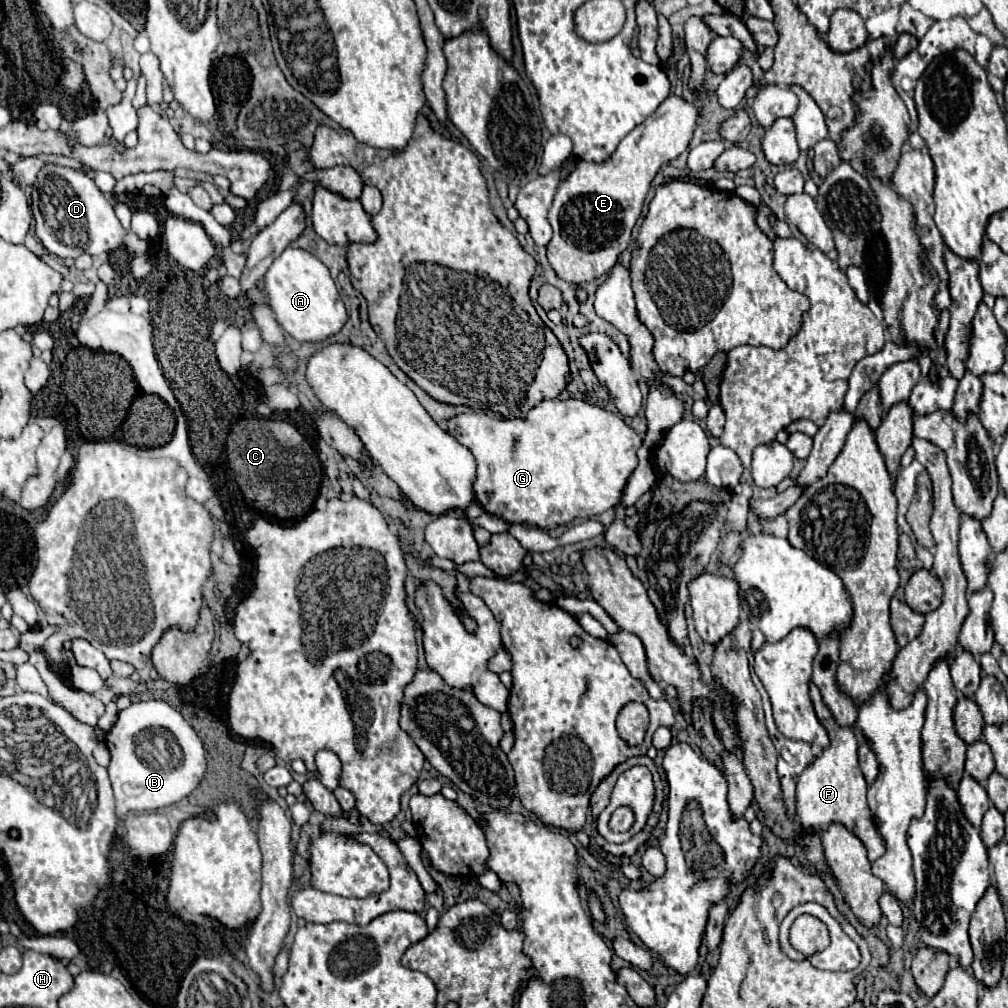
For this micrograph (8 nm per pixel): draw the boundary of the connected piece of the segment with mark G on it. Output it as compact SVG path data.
M552 399L534 407L526 419L492 419L484 413L462 413L448 421L448 433L472 451L478 477L474 483L476 501L484 511L506 519L508 523L526 523L540 529L552 529L576 519L592 519L620 503L628 477L638 465L636 451L642 439L620 415L580 399Z

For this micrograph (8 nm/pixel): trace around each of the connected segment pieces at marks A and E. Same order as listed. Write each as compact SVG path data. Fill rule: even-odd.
M288 247L272 265L264 277L264 291L268 303L276 313L278 323L298 343L320 343L336 335L348 321L344 301L330 277L328 267L312 253L296 247Z
M668 95L646 123L638 125L620 141L610 159L604 163L576 163L576 169L568 179L560 183L548 213L548 221L554 229L554 237L546 247L548 261L560 279L586 285L614 267L620 253L628 247L630 233L640 217L650 181L662 163L676 159L688 149L698 117L700 109L694 103L688 103L678 95Z

